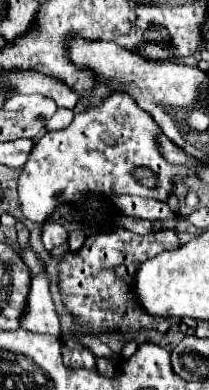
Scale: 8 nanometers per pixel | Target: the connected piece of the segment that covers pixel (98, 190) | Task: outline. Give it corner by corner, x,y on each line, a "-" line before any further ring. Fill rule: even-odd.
111,93
101,107
75,115
69,127
45,133
35,143
29,161
19,175
17,187
23,215
33,223
43,223
57,203
67,203
83,193
87,213
93,213
85,215
85,223
103,227
109,217
113,217
113,205
105,199
109,193
129,193
165,201
173,185
173,177
191,177
193,169
167,163
157,149
157,133
161,133
159,125
149,113
139,109
127,93
-
137,167
151,169
159,185
155,189
141,185
141,181
135,179

